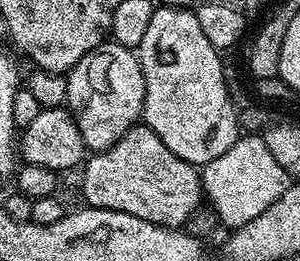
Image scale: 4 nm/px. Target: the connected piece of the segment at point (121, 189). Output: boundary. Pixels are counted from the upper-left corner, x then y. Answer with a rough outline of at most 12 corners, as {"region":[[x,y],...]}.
{"region":[[145,125],[91,154],[91,207],[181,228],[199,168]]}

